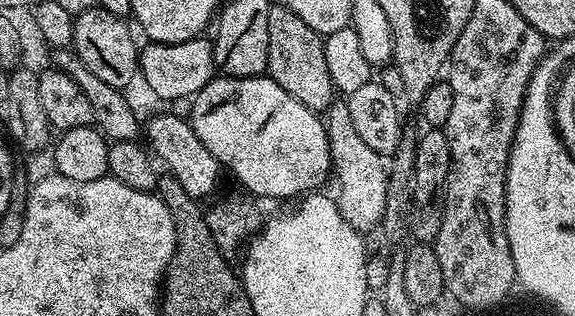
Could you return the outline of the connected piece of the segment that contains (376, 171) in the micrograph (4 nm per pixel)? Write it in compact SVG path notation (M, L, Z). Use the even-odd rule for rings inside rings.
M337 98L325 111L326 134L329 137L330 171L337 177L335 201L340 216L351 228L362 236L369 235L377 226L384 223L388 167L384 157L371 150L355 132L351 121L348 101Z

